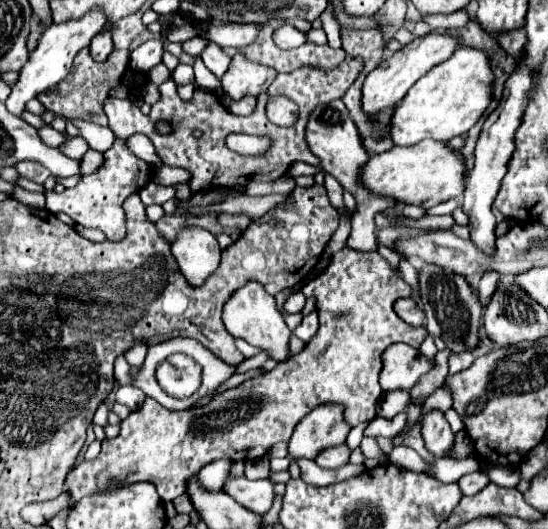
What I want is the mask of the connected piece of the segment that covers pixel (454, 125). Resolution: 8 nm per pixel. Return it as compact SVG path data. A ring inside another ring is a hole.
M469 46L457 48L447 62L431 68L419 82L415 82L415 86L411 86L405 98L395 106L389 124L393 144L411 146L425 138L447 142L455 136L463 136L487 108L491 92L493 72L489 68L487 56Z

